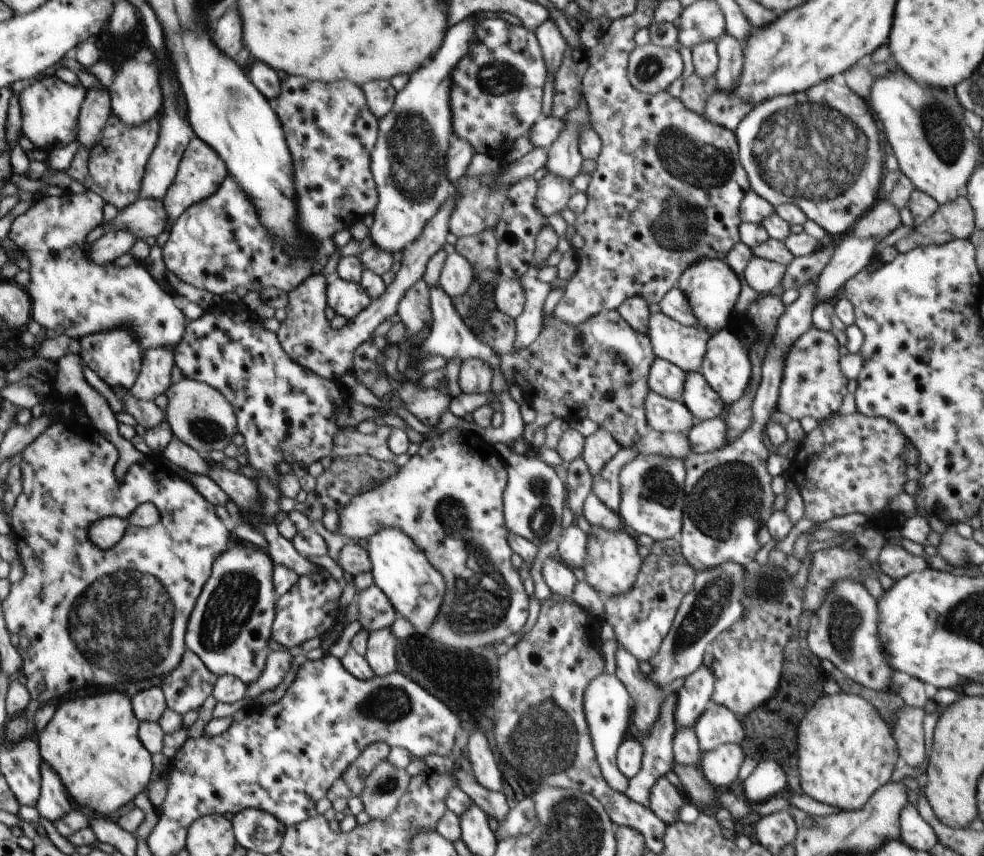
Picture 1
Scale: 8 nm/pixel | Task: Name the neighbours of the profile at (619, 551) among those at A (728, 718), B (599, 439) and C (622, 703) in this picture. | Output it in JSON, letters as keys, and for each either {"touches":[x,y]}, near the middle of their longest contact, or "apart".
{"A":"apart","B":"apart","C":"apart"}

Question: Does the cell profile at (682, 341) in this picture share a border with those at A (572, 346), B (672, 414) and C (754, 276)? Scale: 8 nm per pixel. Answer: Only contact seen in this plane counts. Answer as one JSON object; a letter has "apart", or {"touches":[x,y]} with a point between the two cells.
{"A":{"touches":[652,345]},"B":"apart","C":"apart"}

